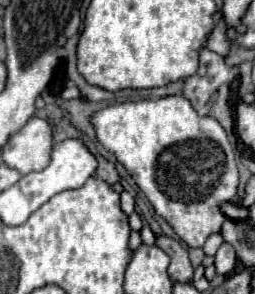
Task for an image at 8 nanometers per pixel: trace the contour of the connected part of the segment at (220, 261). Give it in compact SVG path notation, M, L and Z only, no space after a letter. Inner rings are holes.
M223 244L215 254L215 268L217 274L229 274L235 268L235 250L231 244Z

